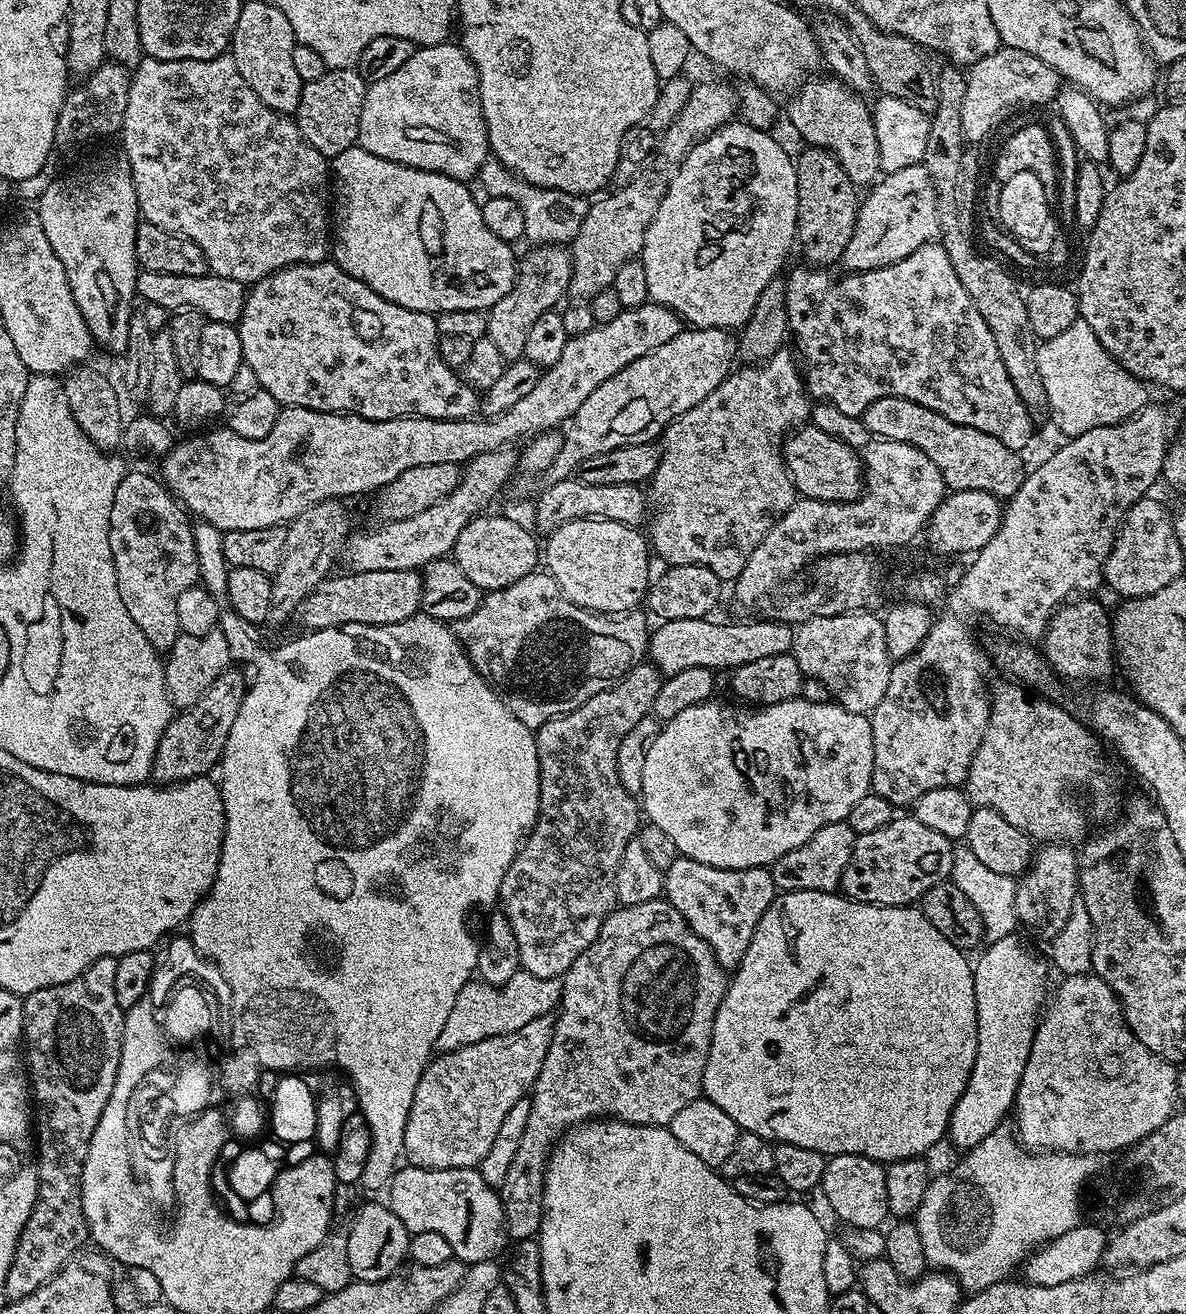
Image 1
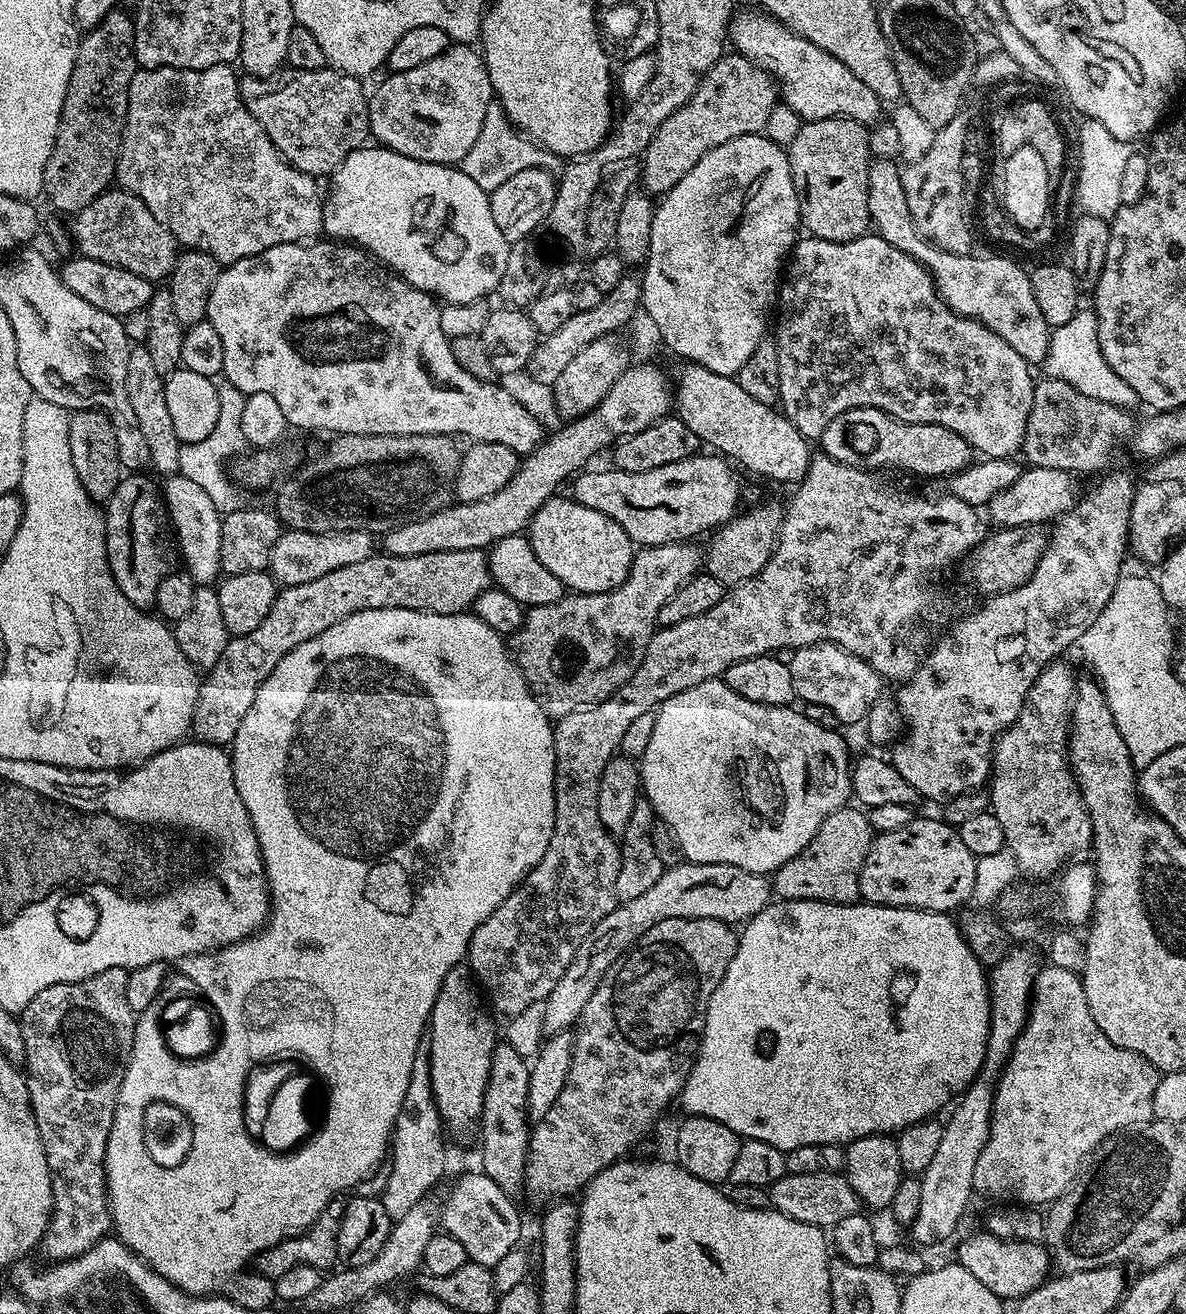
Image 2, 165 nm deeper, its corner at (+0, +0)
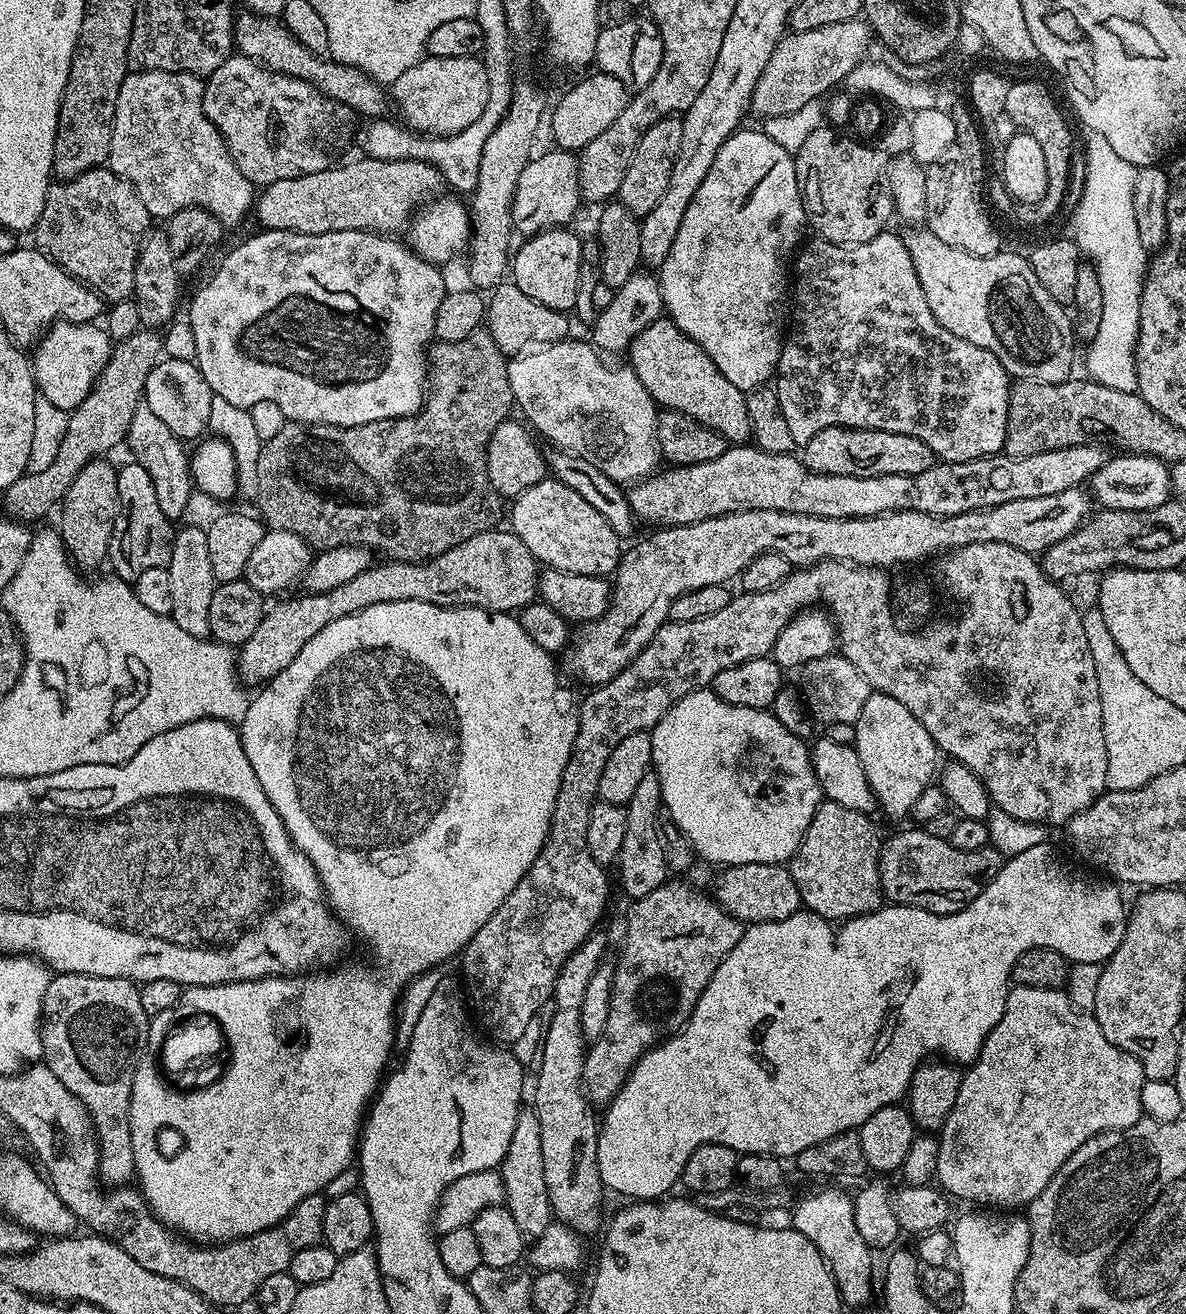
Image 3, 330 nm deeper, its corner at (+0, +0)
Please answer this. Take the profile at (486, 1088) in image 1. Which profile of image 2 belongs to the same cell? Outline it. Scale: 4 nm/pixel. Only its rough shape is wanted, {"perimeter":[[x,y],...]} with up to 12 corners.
{"perimeter":[[687,862],[586,934],[543,1000],[575,1029],[606,970],[658,922],[740,926],[774,893],[763,872]]}

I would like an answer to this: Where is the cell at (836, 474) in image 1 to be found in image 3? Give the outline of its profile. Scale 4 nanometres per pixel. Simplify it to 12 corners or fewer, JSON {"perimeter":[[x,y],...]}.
{"perimeter":[[661,318],[631,368],[661,409],[751,437],[745,393]]}

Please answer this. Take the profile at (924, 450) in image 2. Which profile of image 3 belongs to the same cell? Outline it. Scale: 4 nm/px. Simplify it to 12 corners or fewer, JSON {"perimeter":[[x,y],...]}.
{"perimeter":[[838,426],[802,446],[818,474],[917,476],[938,460],[910,434]]}

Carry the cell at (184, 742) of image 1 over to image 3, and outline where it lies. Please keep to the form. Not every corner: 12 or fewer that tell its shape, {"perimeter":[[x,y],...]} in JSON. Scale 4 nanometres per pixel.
{"perimeter":[[511,530],[376,562],[271,605],[236,670],[267,684],[338,618],[386,602],[519,613],[542,568]]}

